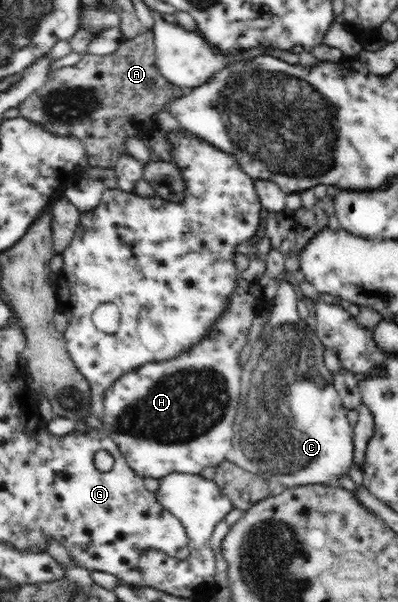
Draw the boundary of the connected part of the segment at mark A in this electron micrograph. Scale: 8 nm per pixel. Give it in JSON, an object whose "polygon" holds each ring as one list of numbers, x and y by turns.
{"polygon":[[153,30,142,31,133,39,125,38,116,51,109,55,84,54,73,66,57,69,48,77,40,89,32,92,20,105,19,115,32,123,39,124,54,135,77,137,87,151,91,167,113,168,120,156,127,154,126,137,144,138,151,135,157,127,154,115,165,111,166,105,189,93,189,88,176,86,169,82,157,66]]}

